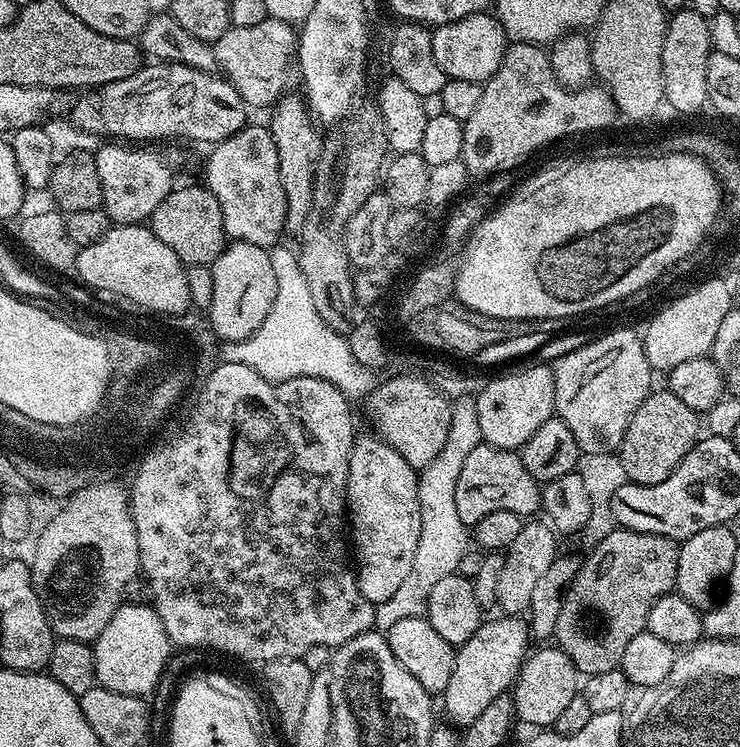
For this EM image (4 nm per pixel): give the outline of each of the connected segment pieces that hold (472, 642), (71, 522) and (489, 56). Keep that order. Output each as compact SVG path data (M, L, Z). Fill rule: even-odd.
M501 615L500 620L485 619L480 629L469 640L456 648L454 674L442 694L444 712L451 723L467 726L494 702L494 698L505 695L516 683L516 675L524 665L524 658L530 650L529 625L515 616Z
M102 480L85 483L63 501L64 509L45 522L40 537L38 532L36 549L30 555L36 593L46 610L53 633L62 640L94 642L98 634L106 630L106 622L114 618L114 610L118 610L125 599L126 582L140 572L138 534L132 517L129 489L125 485L123 488L116 480Z
M488 12L470 14L466 18L458 18L458 22L438 24L431 29L434 46L434 62L442 66L442 70L450 80L465 80L483 85L502 66L504 49L510 41L504 33L495 15Z

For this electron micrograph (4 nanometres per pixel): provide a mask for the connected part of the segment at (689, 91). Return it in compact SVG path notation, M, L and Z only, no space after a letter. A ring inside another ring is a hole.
M687 6L668 16L666 38L662 42L662 82L664 100L676 112L696 112L708 104L708 55L714 50L708 33L709 21Z

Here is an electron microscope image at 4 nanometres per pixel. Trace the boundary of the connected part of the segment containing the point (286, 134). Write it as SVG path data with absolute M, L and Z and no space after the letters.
M303 95L281 96L271 109L270 115L270 131L274 138L274 146L278 150L278 170L282 174L282 191L286 194L287 227L298 230L310 214L310 202L314 198L314 174L318 170L322 151L322 136L316 133L318 125L313 120Z

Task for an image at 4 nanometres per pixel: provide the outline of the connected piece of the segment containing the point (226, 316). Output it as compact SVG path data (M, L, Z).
M232 240L224 245L222 254L210 266L213 274L213 298L206 309L208 320L221 340L245 340L266 322L270 306L278 294L278 282L274 279L274 262L270 262L269 249L254 246L250 242Z

